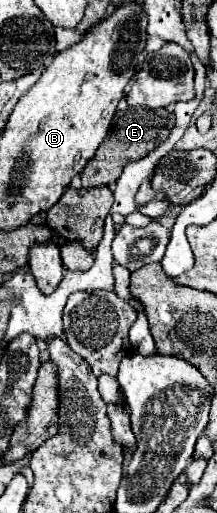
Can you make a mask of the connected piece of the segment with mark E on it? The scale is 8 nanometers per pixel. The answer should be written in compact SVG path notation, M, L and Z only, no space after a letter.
M128 107L126 111L116 111L104 143L98 147L96 155L86 163L86 167L80 173L82 187L90 189L90 187L98 187L98 185L110 185L112 181L116 181L128 161L140 159L146 153L154 151L162 141L166 141L172 127L174 127L174 115L166 109L148 111L148 109Z

